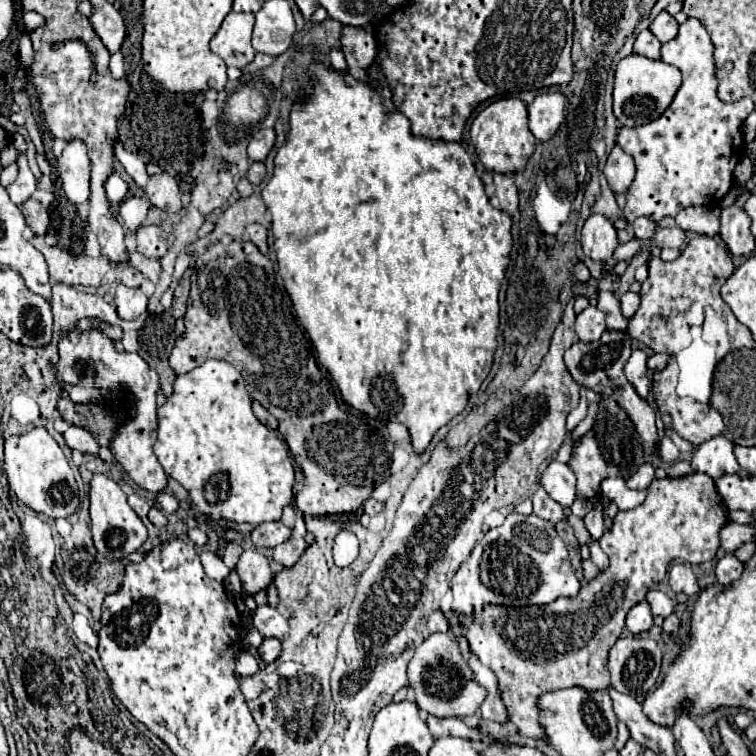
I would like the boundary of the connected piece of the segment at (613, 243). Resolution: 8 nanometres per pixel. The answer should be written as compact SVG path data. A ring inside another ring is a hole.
M592 214L584 222L580 242L582 242L582 250L588 258L598 260L598 262L606 262L612 258L612 254L618 246L616 228L606 216Z

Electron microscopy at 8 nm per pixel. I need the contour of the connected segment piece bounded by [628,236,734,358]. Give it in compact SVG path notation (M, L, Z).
M696 236L688 242L684 252L674 262L662 262L658 256L652 256L648 262L648 278L642 284L640 308L628 324L628 334L654 352L668 352L672 358L692 342L690 328L698 324L692 314L704 320L704 300L722 298L720 286L732 276L734 264L730 254L720 248L710 236Z

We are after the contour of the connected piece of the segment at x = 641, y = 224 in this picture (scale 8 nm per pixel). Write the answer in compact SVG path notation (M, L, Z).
M638 218L638 220L632 224L634 238L652 238L652 236L654 236L654 228L656 228L656 222L652 222L652 220L648 220L648 218Z

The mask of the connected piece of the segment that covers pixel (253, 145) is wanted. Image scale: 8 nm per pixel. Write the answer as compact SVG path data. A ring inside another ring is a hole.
M272 128L258 130L252 138L252 142L248 144L250 162L264 162L272 146L274 146L274 130Z

